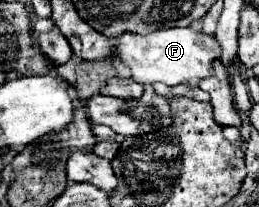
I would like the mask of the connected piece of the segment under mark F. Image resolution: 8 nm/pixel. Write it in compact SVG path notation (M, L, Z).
M160 29L160 31L152 31L148 35L122 33L118 37L112 37L110 41L114 45L114 61L120 61L122 65L126 65L130 69L130 79L134 79L140 85L148 85L148 83L156 83L156 81L166 83L166 85L178 85L178 83L196 85L200 79L210 75L210 63L214 59L218 59L218 55L220 55L220 47L218 47L214 35L204 35L204 33L192 31L192 29Z

